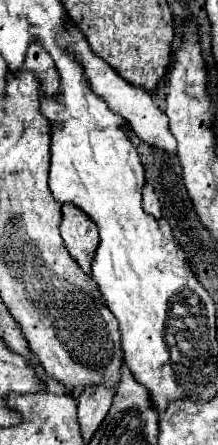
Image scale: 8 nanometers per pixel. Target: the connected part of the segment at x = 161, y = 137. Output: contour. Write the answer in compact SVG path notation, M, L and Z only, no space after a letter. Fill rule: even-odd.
M77 28L61 30L61 34L57 36L57 42L59 42L59 44L65 44L67 48L71 48L71 50L77 52L77 56L79 56L83 68L85 68L85 76L87 76L91 88L109 104L109 108L111 108L113 112L117 112L119 116L123 116L123 118L127 120L127 124L133 128L133 132L135 132L143 142L147 142L147 144L151 144L151 146L155 146L155 148L159 148L159 150L163 150L163 152L171 152L171 154L177 152L177 150L175 150L175 148L177 148L177 142L175 142L175 138L173 138L173 134L171 134L171 130L169 130L169 120L167 120L165 112L161 112L161 110L157 108L157 104L153 102L153 98L151 98L149 92L145 92L143 88L137 88L137 86L129 84L129 82L123 80L105 60L97 58L97 56L93 54L93 50L89 48L89 44L87 44L85 36L81 34L81 30L77 30Z

